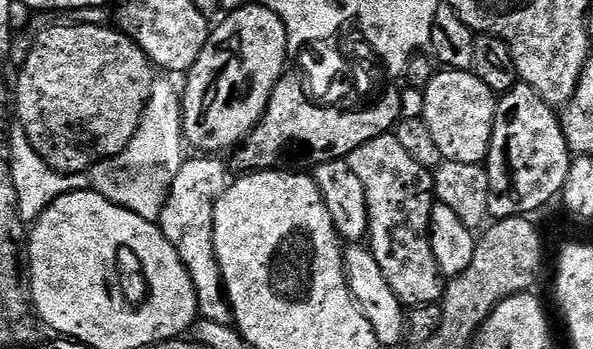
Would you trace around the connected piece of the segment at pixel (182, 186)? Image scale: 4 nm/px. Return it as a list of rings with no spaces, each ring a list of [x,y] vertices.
[[[216,155],[192,156],[196,157],[189,156],[184,159],[181,169],[174,176],[173,185],[162,207],[158,224],[166,235],[166,239],[170,239],[174,251],[178,251],[194,283],[200,308],[199,316],[206,320],[213,320],[214,323],[227,325],[232,321],[232,309],[228,306],[227,297],[224,296],[224,280],[214,251],[214,209],[218,199],[228,190],[229,166],[227,164],[224,166],[220,162],[221,158]]]

